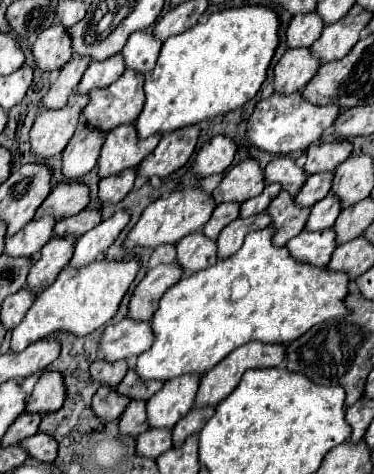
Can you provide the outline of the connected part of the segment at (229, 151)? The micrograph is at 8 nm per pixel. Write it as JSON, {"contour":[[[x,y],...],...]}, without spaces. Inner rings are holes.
{"contour":[[[217,135],[209,139],[195,155],[195,163],[191,167],[193,175],[199,179],[205,179],[205,177],[223,173],[233,163],[235,151],[237,151],[237,145],[229,137]]]}

